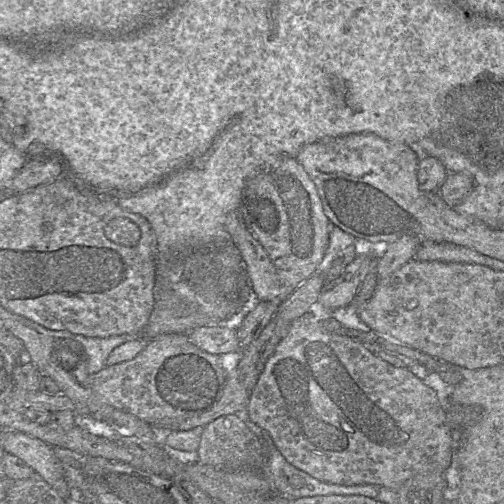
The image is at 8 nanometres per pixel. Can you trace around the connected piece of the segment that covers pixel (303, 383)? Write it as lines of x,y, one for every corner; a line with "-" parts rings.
313,311
307,312
292,322
287,335
278,343
274,353
267,360
251,392
247,416
271,435
276,447
289,463
314,478
331,484
376,484
397,491
408,479
417,474
445,473
453,461
454,429
447,419
446,411
436,392
412,374
408,368
394,367
351,338
327,332

